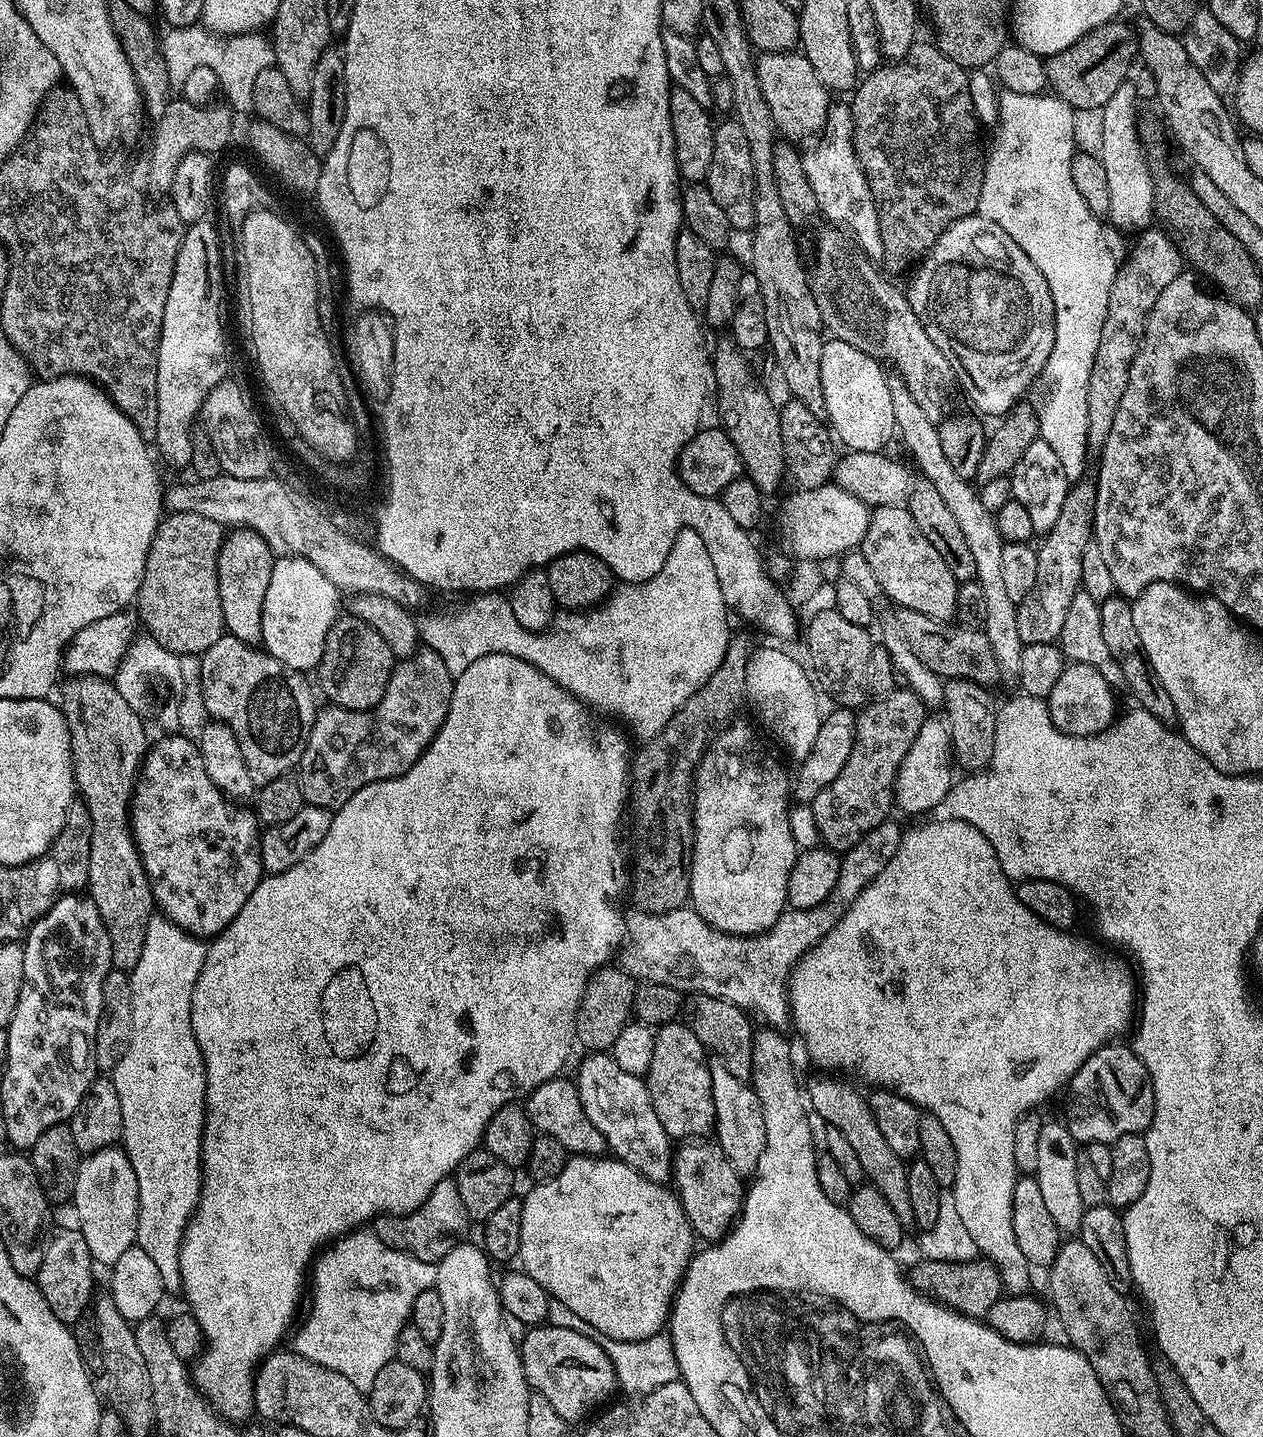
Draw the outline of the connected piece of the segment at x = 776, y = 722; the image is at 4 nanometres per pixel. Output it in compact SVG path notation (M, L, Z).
M757 647L746 666L744 691L747 703L756 707L761 722L780 739L781 746L796 762L804 761L806 754L810 754L810 746L814 746L814 737L822 719L817 685L809 669L801 664L780 648Z

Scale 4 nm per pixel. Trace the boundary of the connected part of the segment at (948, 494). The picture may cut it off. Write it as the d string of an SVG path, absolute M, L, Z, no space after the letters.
M889 379L888 385L892 391L890 402L894 402L894 418L899 439L904 439L905 446L912 451L912 456L920 467L919 475L929 480L934 490L938 490L938 494L942 494L946 506L954 513L954 518L962 529L966 543L970 545L970 554L974 554L976 580L982 586L982 592L986 594L986 602L982 609L982 615L984 615L982 631L994 646L994 654L998 658L1001 673L1005 677L1019 677L1022 670L1024 644L1020 641L1018 634L1018 614L1016 613L1018 606L1010 602L1004 579L1002 579L1002 550L1006 541L1000 535L995 515L990 510L986 510L986 506L982 506L979 491L969 481L964 480L962 474L957 474L954 466L950 466L942 450L942 438L937 421L926 418L922 406L914 402L914 394L910 394L903 380Z

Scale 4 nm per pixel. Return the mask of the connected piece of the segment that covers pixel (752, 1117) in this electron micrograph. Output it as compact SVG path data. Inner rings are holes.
M709 1059L707 1065L710 1070L710 1090L714 1098L716 1115L715 1143L741 1177L751 1177L756 1171L758 1158L764 1149L764 1113L760 1099L755 1088L743 1080L734 1078L734 1074L730 1074L730 1070L726 1070L726 1066L720 1060Z

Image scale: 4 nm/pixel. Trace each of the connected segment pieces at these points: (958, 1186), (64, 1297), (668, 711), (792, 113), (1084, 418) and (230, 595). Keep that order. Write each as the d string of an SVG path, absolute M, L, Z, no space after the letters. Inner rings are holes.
M955 818L935 819L909 832L907 829L901 835L898 850L894 858L886 862L882 874L868 883L866 890L862 890L834 930L823 936L819 944L815 944L796 963L788 982L790 1020L800 1031L808 1047L809 1058L818 1067L824 1068L820 1070L845 1068L848 1072L857 1072L866 1083L905 1096L911 1104L937 1116L942 1126L946 1126L946 1134L950 1134L950 1142L954 1142L954 1150L960 1159L960 1174L950 1189L954 1203L958 1205L958 1218L962 1218L962 1226L966 1226L970 1238L974 1238L977 1253L999 1268L1005 1289L1012 1294L1024 1294L1029 1291L1028 1283L1032 1276L1028 1273L1029 1262L1018 1248L1018 1238L1014 1236L1012 1207L1018 1179L1014 1162L1014 1126L1025 1112L1039 1109L1043 1100L1050 1099L1060 1087L1061 1091L1092 1052L1115 1041L1123 1028L1133 1027L1138 1012L1138 984L1130 968L1128 973L1127 966L1118 957L1108 952L1095 952L1086 941L1072 936L1076 934L1055 928L1026 907L1017 898L1013 881L1002 870L998 854L994 854L994 846L990 846L978 829Z
M79 1227L60 1228L56 1233L49 1235L44 1241L42 1266L37 1270L34 1282L40 1287L42 1298L46 1306L62 1323L75 1325L75 1320L84 1316L93 1303L92 1296L92 1268L94 1261L90 1254L90 1246L86 1246L86 1238L81 1234Z
M684 528L677 534L674 546L670 550L670 554L666 558L662 570L658 570L658 574L654 574L654 578L650 578L641 584L621 583L603 604L591 610L561 611L543 632L527 632L527 630L514 618L511 603L509 603L505 597L503 600L502 597L503 595L495 592L482 592L469 595L467 599L465 599L468 601L466 601L461 608L458 608L458 606L453 607L448 615L425 621L424 628L419 632L419 639L423 641L429 650L436 652L438 658L442 658L444 668L454 678L460 676L462 670L466 670L466 666L470 666L470 662L474 662L486 654L510 654L514 658L522 658L522 662L530 662L535 668L542 670L542 674L549 676L558 686L565 688L570 695L575 696L578 700L584 701L589 709L595 710L597 713L605 712L605 714L600 713L605 717L617 716L617 718L621 720L621 722L619 721L621 725L629 724L629 726L632 727L633 732L631 732L631 735L633 737L636 735L638 738L637 741L640 742L657 736L662 730L662 726L666 726L666 722L670 722L670 718L674 718L674 714L677 710L681 708L681 706L684 705L705 682L707 682L710 678L710 674L714 674L714 670L718 670L722 658L726 658L728 641L731 640L734 635L733 629L728 629L730 611L722 600L721 587L718 586L717 575L714 574L714 565L710 562L705 543L702 542L702 539L700 539L699 535L696 534L695 530L692 528Z
M799 51L765 52L755 61L758 86L762 88L762 98L770 108L777 133L784 132L789 141L800 142L803 136L815 137L823 133L828 122L830 107L829 89L814 74L814 66Z
M1005 91L999 99L1000 141L997 142L996 149L990 152L990 155L987 157L984 166L984 177L982 178L982 194L976 207L979 215L985 216L990 222L994 222L998 226L1002 226L1002 230L1006 230L1006 234L1010 234L1010 238L1014 238L1014 242L1018 242L1018 246L1022 246L1022 250L1026 250L1030 262L1034 262L1034 266L1038 266L1042 278L1046 278L1046 286L1050 286L1050 294L1054 298L1056 334L1054 350L1050 352L1050 358L1046 362L1042 373L1042 384L1044 380L1045 386L1048 387L1048 393L1044 396L1044 405L1039 405L1038 408L1040 418L1039 439L1045 440L1050 448L1054 450L1054 454L1058 454L1058 458L1062 461L1062 466L1069 478L1083 477L1080 475L1083 474L1084 463L1087 462L1088 455L1090 455L1088 446L1088 387L1090 386L1090 374L1094 370L1094 358L1098 354L1098 342L1102 338L1102 322L1106 322L1106 310L1110 306L1110 290L1114 286L1114 278L1118 271L1118 260L1116 264L1115 258L1112 257L1112 248L1108 245L1108 240L1104 237L1103 230L1100 229L1101 221L1092 213L1090 206L1086 204L1085 199L1079 194L1071 174L1072 160L1075 159L1078 153L1078 147L1076 147L1076 116L1077 113L1072 107L1055 94L1014 94L1013 92Z
M236 528L224 537L218 554L218 594L222 598L222 614L227 635L238 638L249 646L262 641L262 602L274 563L270 546L249 528Z

